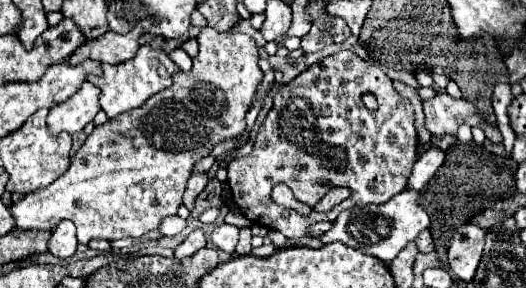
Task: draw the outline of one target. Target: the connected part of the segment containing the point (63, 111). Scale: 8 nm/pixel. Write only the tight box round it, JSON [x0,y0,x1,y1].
[47,83,99,135]

